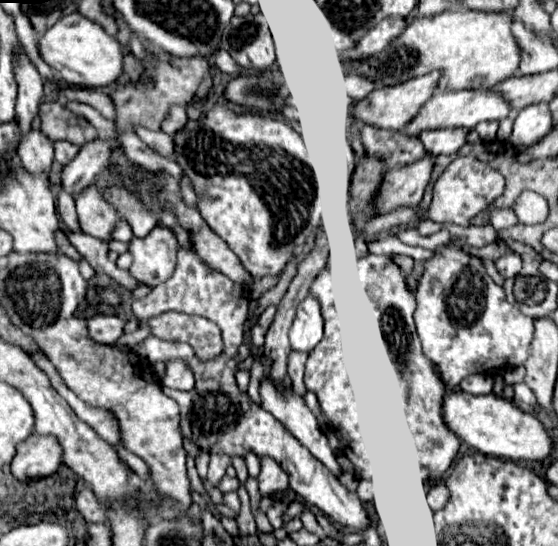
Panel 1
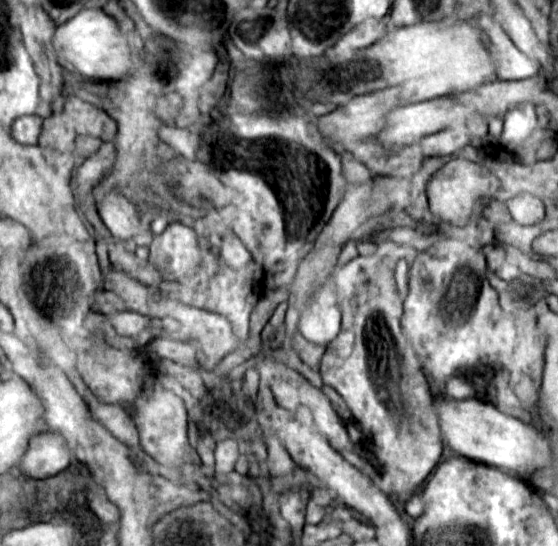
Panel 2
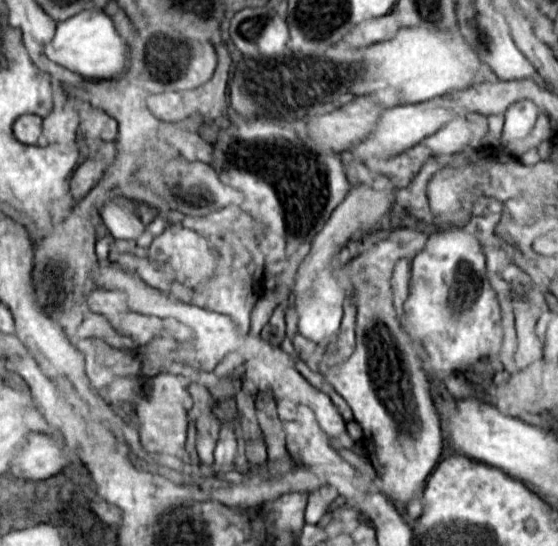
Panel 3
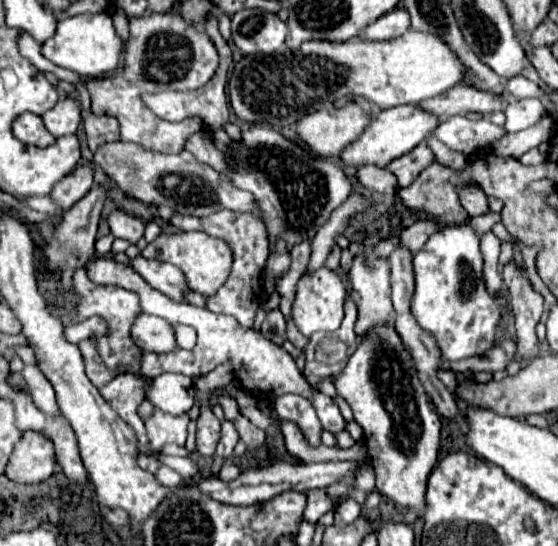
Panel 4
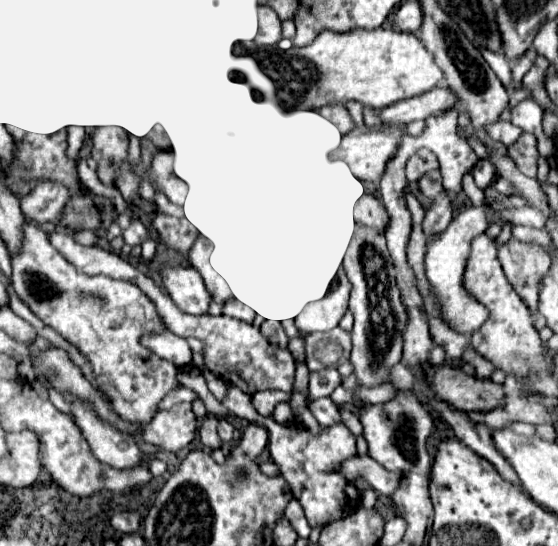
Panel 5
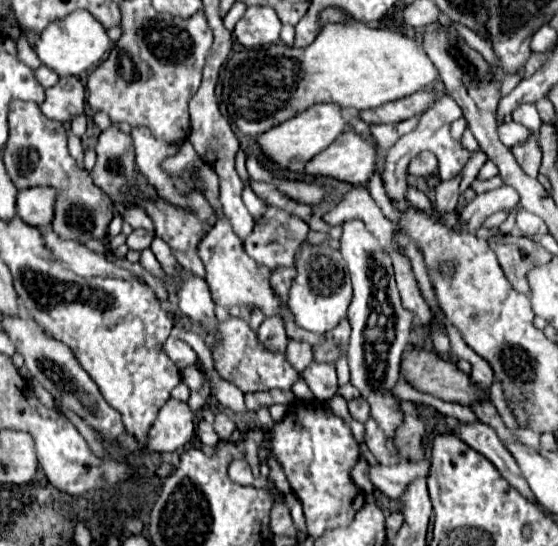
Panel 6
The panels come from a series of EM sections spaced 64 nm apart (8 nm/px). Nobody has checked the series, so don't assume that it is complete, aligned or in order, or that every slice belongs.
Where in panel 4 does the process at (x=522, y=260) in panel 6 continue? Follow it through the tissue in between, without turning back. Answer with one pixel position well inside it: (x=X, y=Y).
(x=529, y=305)

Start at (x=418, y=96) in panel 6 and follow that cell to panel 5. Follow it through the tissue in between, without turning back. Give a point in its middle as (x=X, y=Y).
(x=437, y=101)

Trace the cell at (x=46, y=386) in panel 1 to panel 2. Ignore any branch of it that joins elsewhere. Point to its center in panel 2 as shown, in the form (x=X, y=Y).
(x=64, y=413)

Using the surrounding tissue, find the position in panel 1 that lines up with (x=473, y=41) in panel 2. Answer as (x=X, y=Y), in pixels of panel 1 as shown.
(x=495, y=34)

